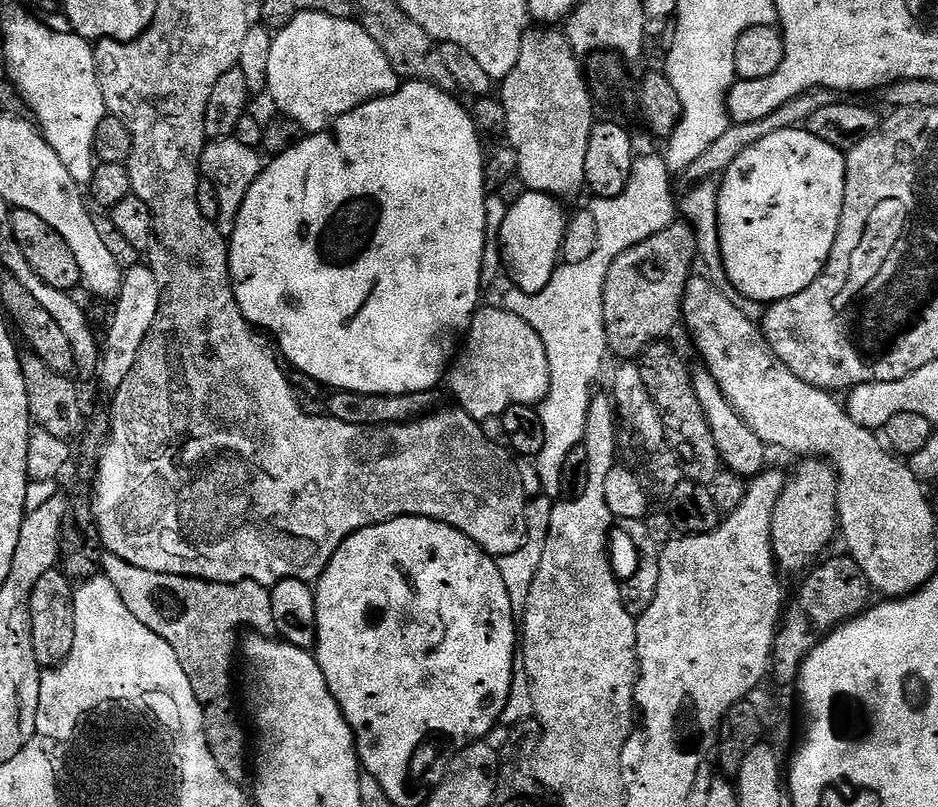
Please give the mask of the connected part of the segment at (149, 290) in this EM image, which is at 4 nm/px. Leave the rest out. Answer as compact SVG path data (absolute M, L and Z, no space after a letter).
M138 263L125 269L122 290L114 301L116 313L108 328L108 337L102 340L102 359L98 369L98 381L108 394L114 394L118 386L126 382L126 374L130 374L134 362L138 362L140 347L146 342L146 334L150 334L150 326L154 326L154 318L158 318L160 302L161 287L149 265Z

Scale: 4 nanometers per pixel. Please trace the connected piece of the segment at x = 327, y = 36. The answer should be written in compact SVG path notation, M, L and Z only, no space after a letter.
M301 12L299 16L292 17L283 25L284 28L279 33L275 33L272 49L270 50L270 70L268 71L268 87L267 95L272 95L272 100L281 108L285 117L291 118L294 122L300 124L301 129L308 134L324 134L335 125L339 116L345 116L347 112L353 112L358 106L362 106L366 102L376 100L380 96L388 96L391 92L396 91L400 87L402 80L397 76L396 72L390 66L390 62L386 58L384 51L378 46L378 42L374 42L374 38L370 38L370 34L366 34L366 30L355 19L345 18L343 16L328 16L325 12Z

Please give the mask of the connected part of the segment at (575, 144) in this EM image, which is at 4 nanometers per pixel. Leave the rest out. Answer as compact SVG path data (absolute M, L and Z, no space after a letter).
M532 26L525 31L518 66L514 66L499 85L498 99L505 106L506 140L518 154L518 180L525 184L523 187L529 192L544 192L557 198L576 196L580 191L583 193L586 188L586 146L594 123L594 96L581 57L576 55L563 31L548 26Z

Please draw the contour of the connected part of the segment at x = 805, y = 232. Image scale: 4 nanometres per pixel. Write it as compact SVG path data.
M797 126L766 134L750 150L742 150L719 181L718 226L720 253L728 280L736 291L761 306L785 300L819 278L832 253L846 194L846 156L834 146L814 138L807 127Z

